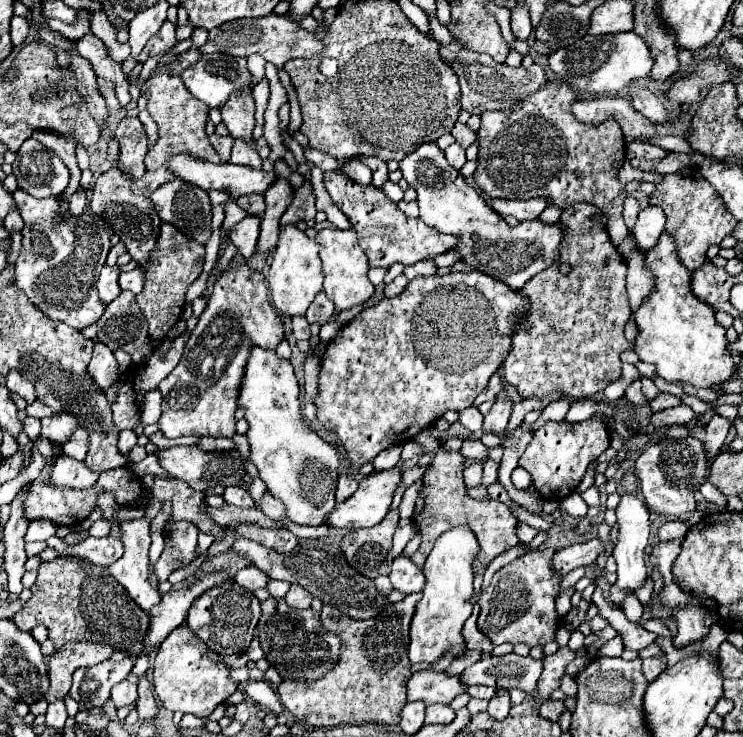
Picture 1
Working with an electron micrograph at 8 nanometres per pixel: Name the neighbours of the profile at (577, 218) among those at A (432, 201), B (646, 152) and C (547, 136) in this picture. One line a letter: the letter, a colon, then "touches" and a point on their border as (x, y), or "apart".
A: touches (537, 273)
B: apart
C: touches (585, 202)

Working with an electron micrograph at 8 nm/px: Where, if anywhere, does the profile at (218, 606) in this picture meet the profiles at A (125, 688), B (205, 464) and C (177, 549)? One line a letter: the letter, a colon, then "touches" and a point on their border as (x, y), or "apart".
A: apart
B: apart
C: apart

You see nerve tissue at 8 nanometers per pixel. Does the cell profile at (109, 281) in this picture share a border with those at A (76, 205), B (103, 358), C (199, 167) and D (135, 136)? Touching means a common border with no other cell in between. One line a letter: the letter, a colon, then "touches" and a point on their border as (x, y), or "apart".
A: apart
B: apart
C: apart
D: apart

